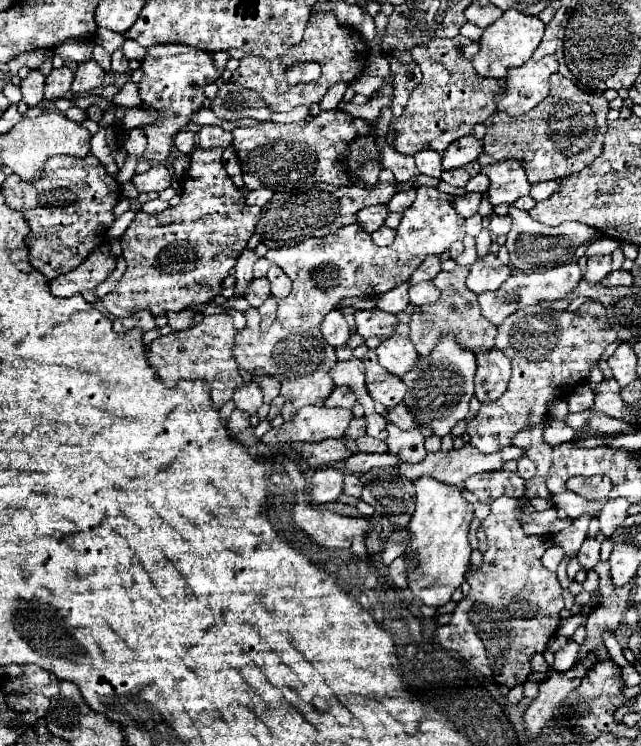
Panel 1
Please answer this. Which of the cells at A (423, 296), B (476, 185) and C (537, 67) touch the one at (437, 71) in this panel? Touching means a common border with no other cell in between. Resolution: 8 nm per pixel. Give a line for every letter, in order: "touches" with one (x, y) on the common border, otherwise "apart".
A: apart
B: apart
C: touches (497, 94)

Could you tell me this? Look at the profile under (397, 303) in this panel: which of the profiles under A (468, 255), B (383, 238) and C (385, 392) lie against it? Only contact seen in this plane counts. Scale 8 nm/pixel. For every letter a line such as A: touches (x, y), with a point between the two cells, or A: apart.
A: apart
B: apart
C: apart

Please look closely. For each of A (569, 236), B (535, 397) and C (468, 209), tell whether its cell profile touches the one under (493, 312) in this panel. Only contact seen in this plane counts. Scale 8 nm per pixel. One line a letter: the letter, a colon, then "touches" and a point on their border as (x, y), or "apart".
A: touches (549, 266)
B: touches (522, 308)
C: apart

